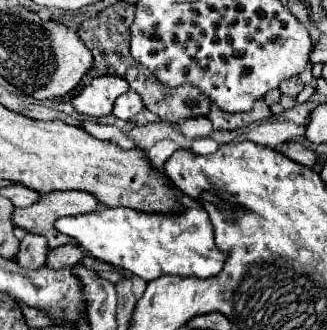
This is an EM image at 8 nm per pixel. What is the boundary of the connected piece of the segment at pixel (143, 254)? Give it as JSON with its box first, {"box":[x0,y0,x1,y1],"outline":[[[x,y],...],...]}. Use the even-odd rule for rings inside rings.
{"box":[54,207,226,281],"outline":[[[100,207],[86,215],[60,217],[54,229],[78,241],[98,261],[110,263],[118,269],[130,271],[146,281],[162,275],[184,277],[214,277],[220,273],[226,257],[216,249],[214,229],[206,209],[196,207],[180,215],[140,213],[128,207]]]}

